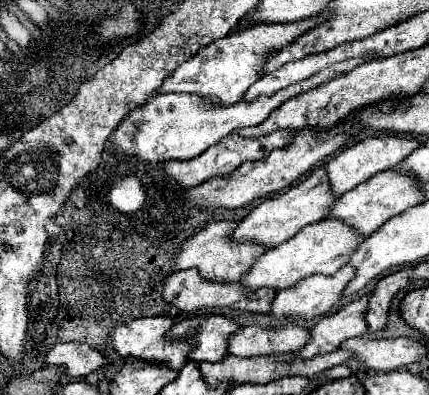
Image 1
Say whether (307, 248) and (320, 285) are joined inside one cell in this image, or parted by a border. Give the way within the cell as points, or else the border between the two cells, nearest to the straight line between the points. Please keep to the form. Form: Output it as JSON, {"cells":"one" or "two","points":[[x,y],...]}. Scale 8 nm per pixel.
{"cells":"two","points":[[277,291],[293,286],[299,280],[308,278],[313,274],[332,276],[343,266],[348,265]]}

